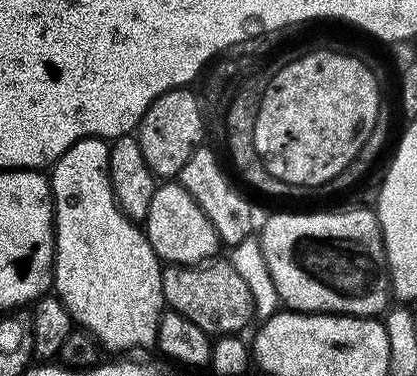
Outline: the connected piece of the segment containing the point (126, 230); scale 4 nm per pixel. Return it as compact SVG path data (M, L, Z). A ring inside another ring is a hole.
M86 137L77 143L73 143L73 147L69 147L65 151L65 155L61 155L56 159L55 164L50 166L49 180L51 182L51 196L55 199L55 275L53 278L53 289L57 294L63 306L69 311L72 322L76 326L82 327L87 332L95 336L96 341L104 350L107 349L108 354L123 355L126 349L147 349L155 345L155 336L157 335L157 323L159 315L165 308L163 300L163 270L159 257L153 251L153 247L149 243L146 232L136 222L131 221L119 210L119 203L115 200L115 192L111 186L111 172L109 171L109 151L110 144L101 137Z

